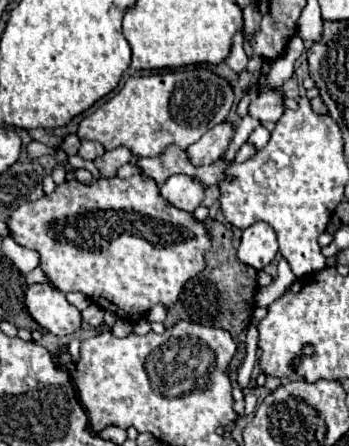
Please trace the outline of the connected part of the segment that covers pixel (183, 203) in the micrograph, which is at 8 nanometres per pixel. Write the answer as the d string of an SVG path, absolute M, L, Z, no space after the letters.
M172 175L166 179L166 183L160 187L160 193L164 199L168 199L174 207L180 207L184 211L194 211L202 199L204 199L204 185L190 175Z

